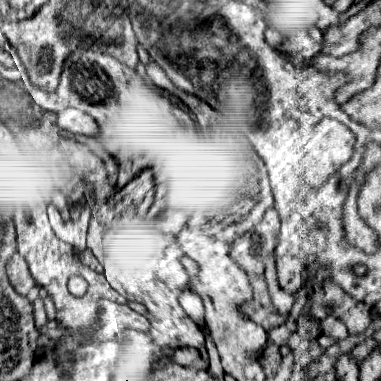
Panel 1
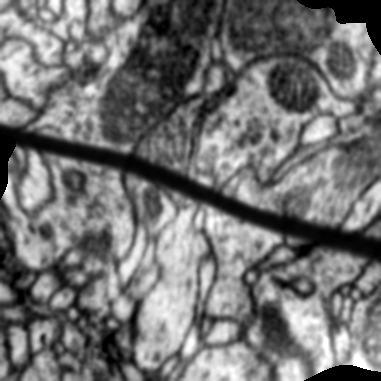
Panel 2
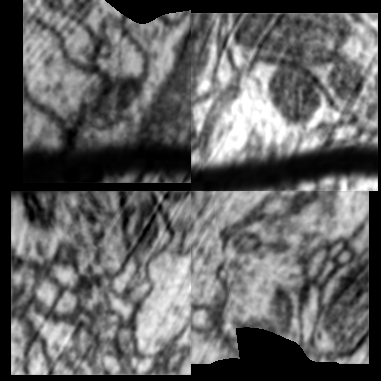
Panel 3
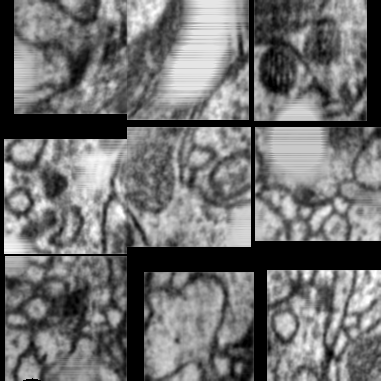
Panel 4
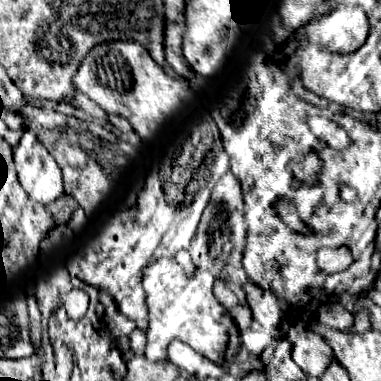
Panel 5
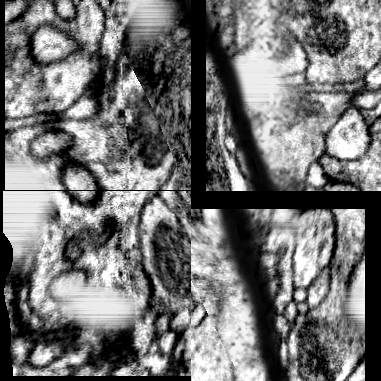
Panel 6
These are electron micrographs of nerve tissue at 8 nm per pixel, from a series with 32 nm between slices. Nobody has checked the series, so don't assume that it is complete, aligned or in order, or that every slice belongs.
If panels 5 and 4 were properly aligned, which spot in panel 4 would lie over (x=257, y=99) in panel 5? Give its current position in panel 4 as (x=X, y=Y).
(x=107, y=95)

